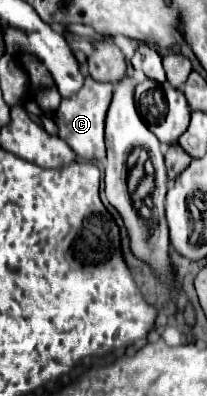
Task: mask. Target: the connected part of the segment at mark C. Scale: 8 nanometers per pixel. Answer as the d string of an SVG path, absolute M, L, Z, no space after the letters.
M86 76L82 94L78 94L78 98L60 102L60 108L56 110L58 136L62 136L62 140L68 142L68 146L78 154L78 158L90 160L90 162L98 162L106 158L104 120L106 120L110 100L112 100L112 84L100 84L100 82L94 82L90 76Z

